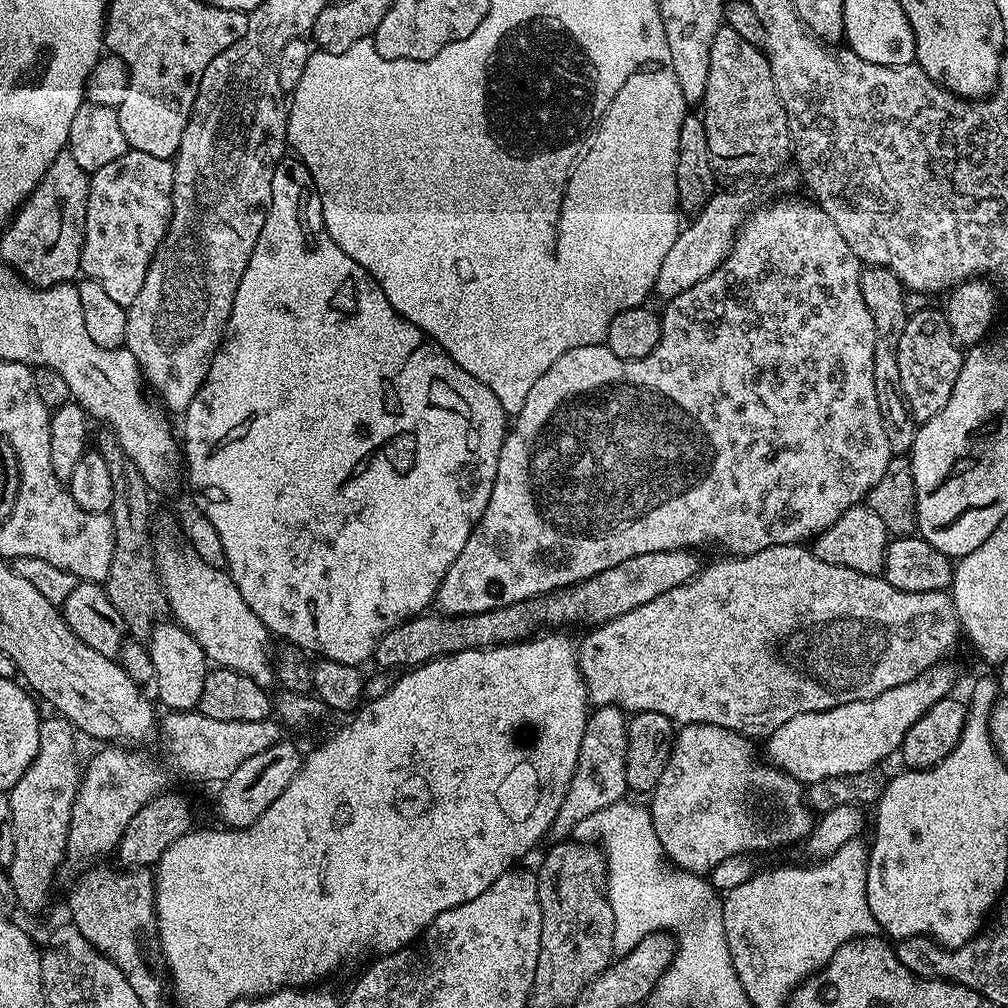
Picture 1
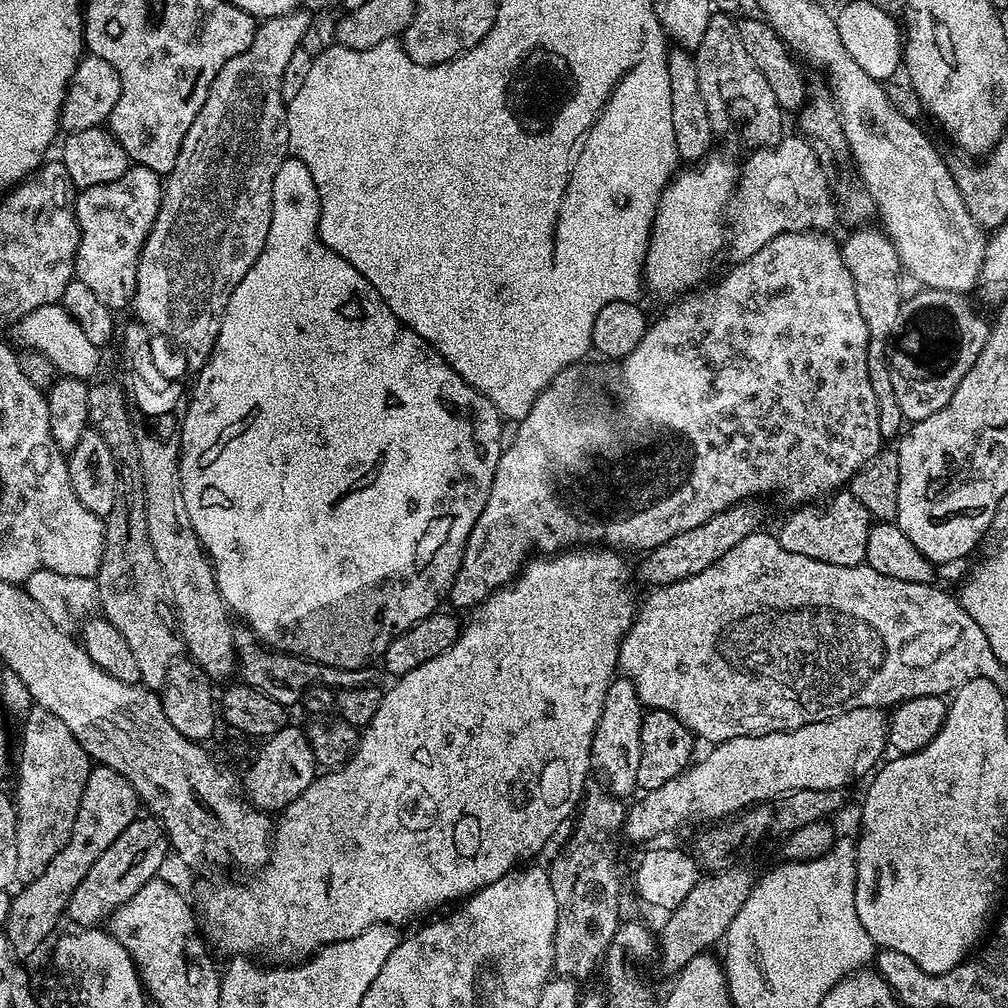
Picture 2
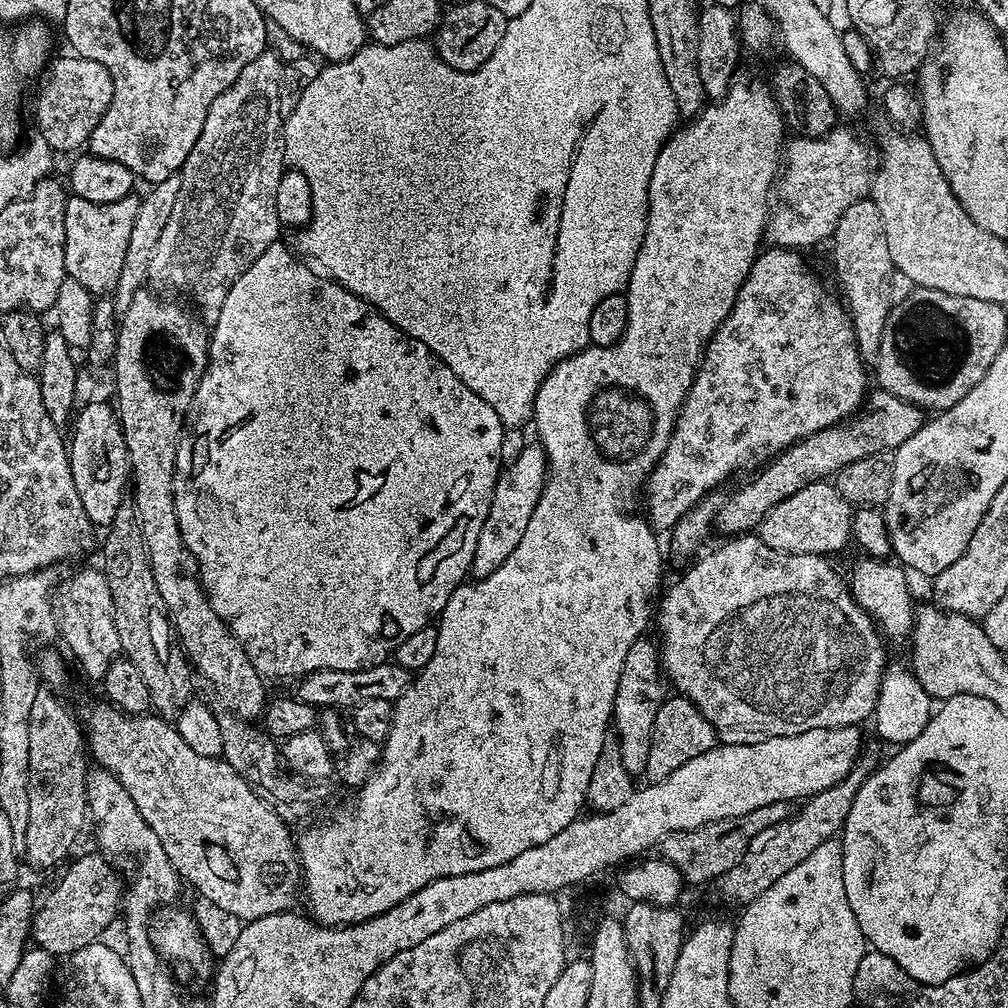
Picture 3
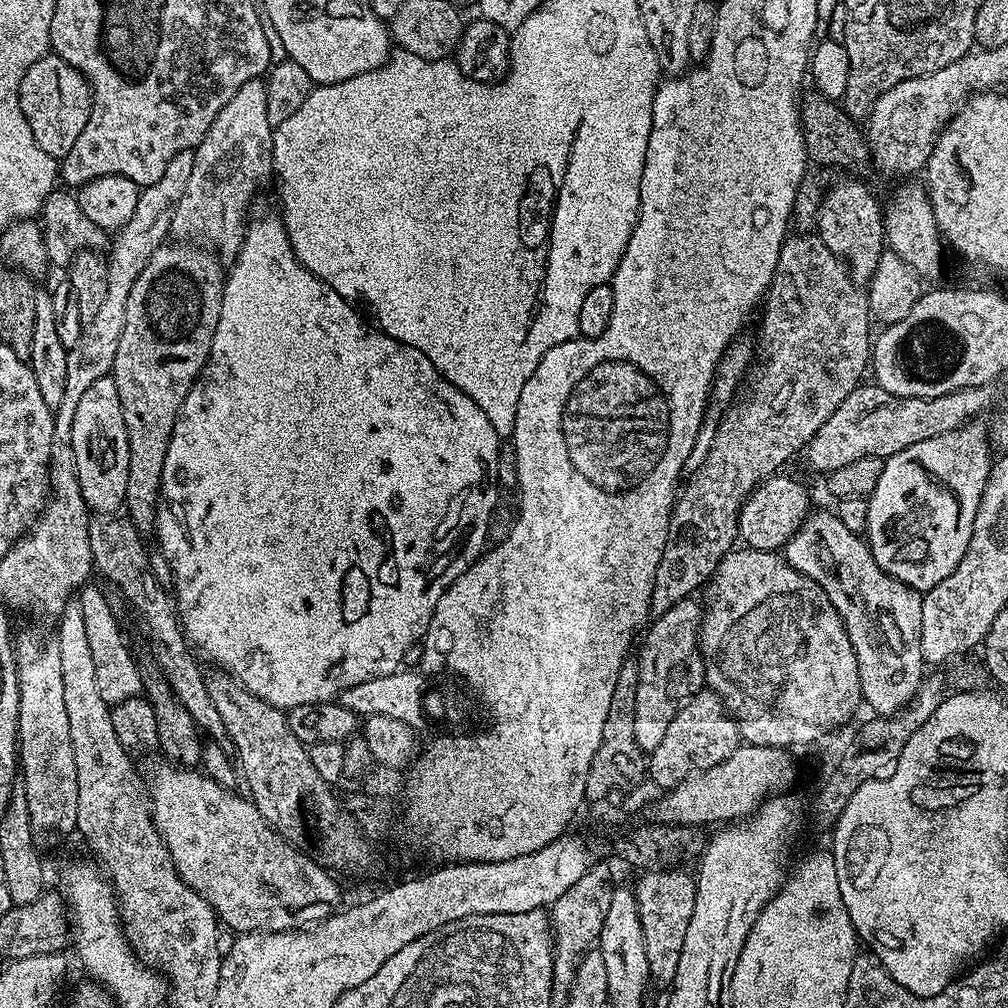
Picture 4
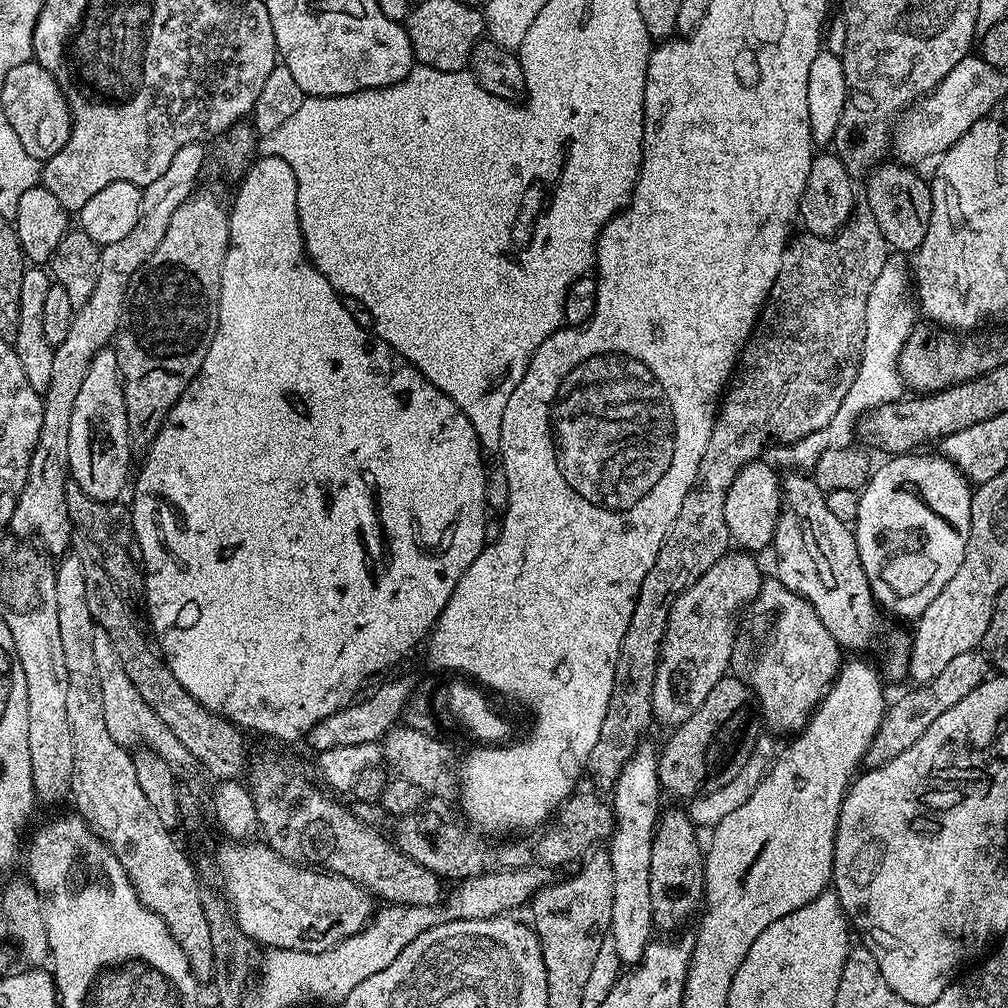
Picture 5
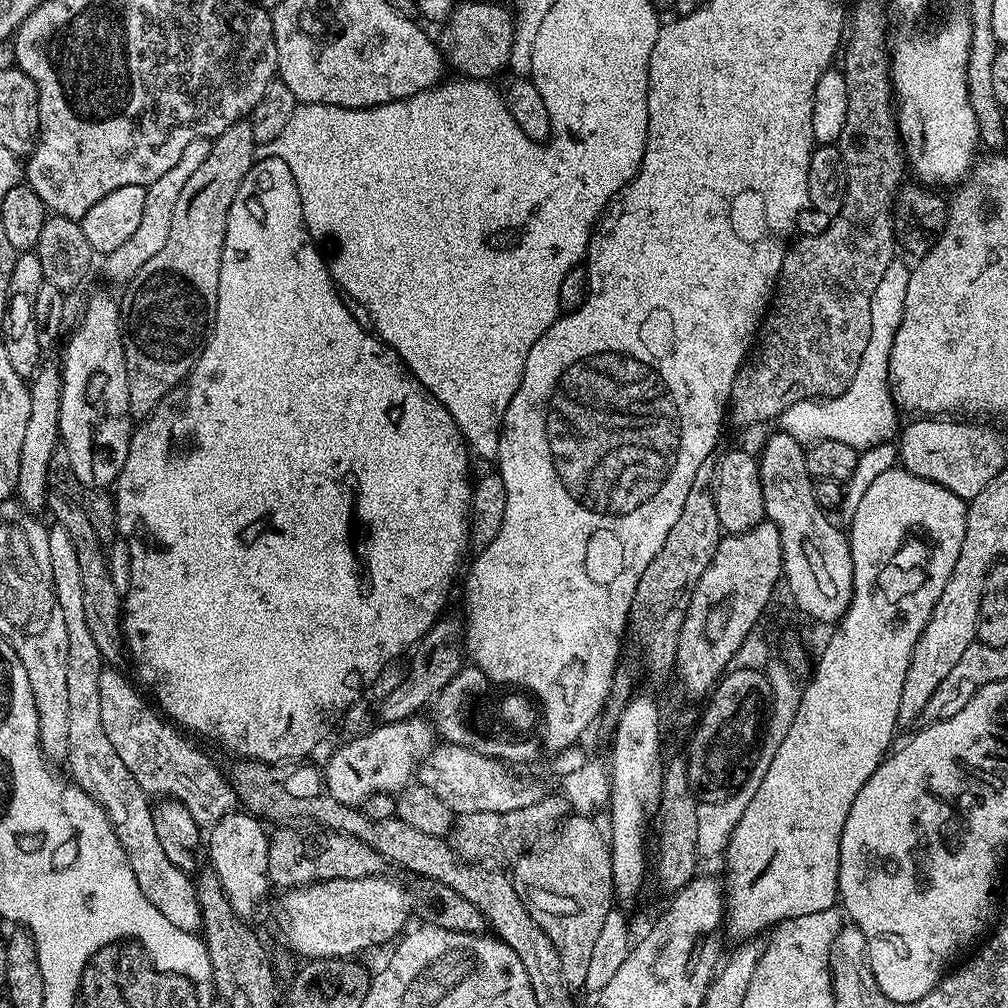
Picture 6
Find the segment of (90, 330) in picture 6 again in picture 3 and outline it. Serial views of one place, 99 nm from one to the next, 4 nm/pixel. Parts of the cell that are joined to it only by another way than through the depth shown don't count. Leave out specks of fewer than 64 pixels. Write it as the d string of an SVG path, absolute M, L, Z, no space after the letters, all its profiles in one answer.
M93 402L91 404L83 405L75 413L74 423L72 428L72 440L70 436L70 447L68 450L68 461L70 462L70 470L72 471L72 477L74 478L74 486L78 490L78 498L82 498L82 510L86 510L86 518L90 518L90 522L93 526L107 526L114 522L114 514L118 514L118 506L126 498L126 489L130 484L130 469L128 467L128 447L124 441L124 432L120 429L120 418L116 414L115 407L111 403L100 404L101 402Z

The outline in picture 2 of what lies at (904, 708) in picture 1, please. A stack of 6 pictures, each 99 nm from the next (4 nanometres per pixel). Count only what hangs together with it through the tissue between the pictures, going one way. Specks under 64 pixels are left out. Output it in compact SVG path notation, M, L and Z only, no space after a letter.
M859 708L846 714L838 714L829 720L802 726L798 730L730 738L726 742L709 747L709 752L701 760L699 757L680 775L670 778L666 786L658 786L658 790L644 792L641 800L633 808L627 809L622 827L623 835L628 835L632 840L652 840L663 832L674 831L679 824L684 824L687 820L720 822L733 814L744 812L757 802L770 801L786 792L847 789L848 784L854 783L859 776L867 777L881 763L880 755L883 754L884 748L889 747L888 721L889 717L883 708Z

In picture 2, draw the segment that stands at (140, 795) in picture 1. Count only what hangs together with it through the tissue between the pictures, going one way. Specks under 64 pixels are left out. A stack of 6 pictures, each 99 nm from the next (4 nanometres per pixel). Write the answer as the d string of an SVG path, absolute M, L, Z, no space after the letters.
M96 764L90 770L90 774L86 778L86 786L82 790L82 802L78 802L78 818L74 818L74 830L70 830L70 838L66 842L66 846L62 846L62 850L58 850L58 854L54 854L53 860L37 879L25 883L21 887L23 889L12 896L10 914L4 925L4 935L17 957L25 958L24 956L34 953L51 934L58 920L63 919L74 890L78 888L82 879L86 878L90 866L94 866L94 862L98 862L100 855L110 847L110 842L114 842L114 838L118 838L118 834L122 834L122 830L126 830L126 826L130 826L130 822L134 822L138 818L136 808L138 809L138 801L134 786L130 786L126 782L126 778L122 778L122 774L110 770L104 764Z

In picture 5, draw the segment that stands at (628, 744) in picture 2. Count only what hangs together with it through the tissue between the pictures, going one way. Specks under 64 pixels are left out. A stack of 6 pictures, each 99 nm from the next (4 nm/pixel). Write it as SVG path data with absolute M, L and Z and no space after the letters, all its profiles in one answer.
M744 550L725 552L702 578L698 578L689 588L679 593L674 606L668 615L664 627L664 637L660 643L660 660L656 663L654 686L652 687L652 714L657 721L675 726L686 722L702 702L706 702L706 694L714 690L714 686L729 671L732 661L732 646L736 641L738 617L742 609L751 604L752 599L760 592L762 575L756 565L757 557Z

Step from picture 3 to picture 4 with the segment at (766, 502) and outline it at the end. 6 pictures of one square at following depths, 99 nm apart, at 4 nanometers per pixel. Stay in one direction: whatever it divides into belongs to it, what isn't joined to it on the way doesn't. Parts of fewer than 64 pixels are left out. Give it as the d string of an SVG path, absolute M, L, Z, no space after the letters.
M875 382L861 383L850 390L842 406L822 422L818 434L814 434L802 449L802 456L821 474L858 462L858 458L893 456L917 442L926 442L926 438L938 438L938 434L948 434L950 430L980 418L992 404L992 390L992 384L983 384L941 394L938 398L902 398L890 394L890 390L882 390Z

